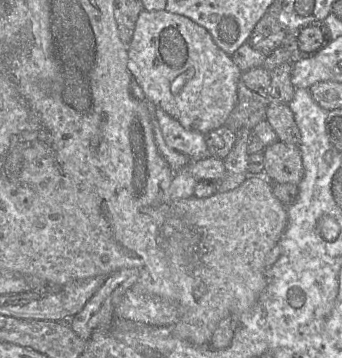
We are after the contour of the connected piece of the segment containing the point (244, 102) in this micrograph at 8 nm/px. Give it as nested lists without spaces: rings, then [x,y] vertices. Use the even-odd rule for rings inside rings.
[[[240,79],[238,83],[237,104],[228,116],[224,126],[235,133],[241,129],[253,131],[258,123],[266,120],[267,107],[271,99],[251,91]]]

